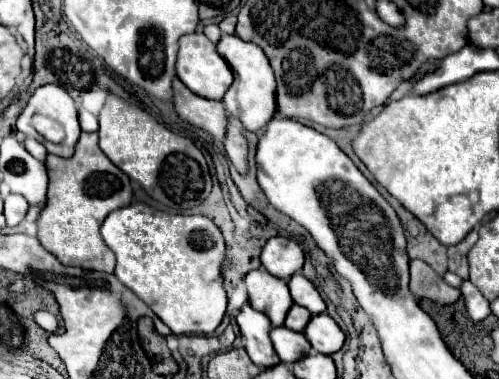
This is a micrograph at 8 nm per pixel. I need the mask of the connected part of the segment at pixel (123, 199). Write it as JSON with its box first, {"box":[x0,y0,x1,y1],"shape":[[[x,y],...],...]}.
{"box":[36,132,132,274],"shape":[[[82,132],[72,158],[48,154],[44,164],[48,166],[50,186],[48,202],[36,222],[40,244],[66,266],[112,274],[116,260],[100,236],[100,226],[112,210],[124,208],[132,202],[130,178],[120,172],[98,148],[96,132]]]}

